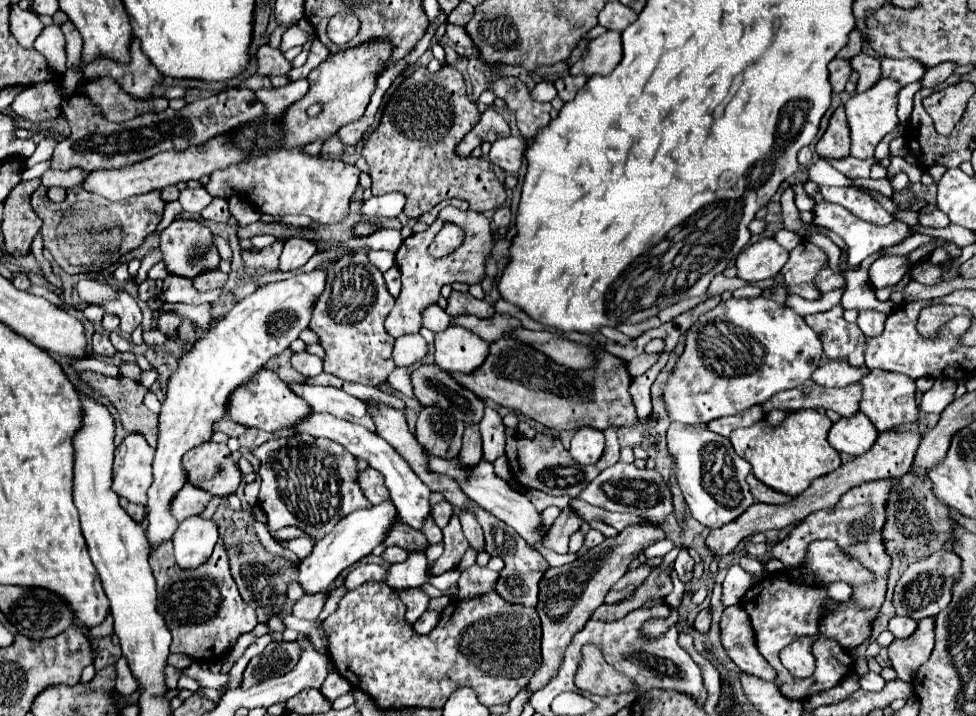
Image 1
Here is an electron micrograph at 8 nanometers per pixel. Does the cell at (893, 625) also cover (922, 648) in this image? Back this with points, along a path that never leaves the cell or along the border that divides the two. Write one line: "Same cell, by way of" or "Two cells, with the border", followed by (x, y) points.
Two cells, with the border (895, 639), (904, 639), (908, 636), (913, 635), (914, 630), (918, 627), (918, 621)

